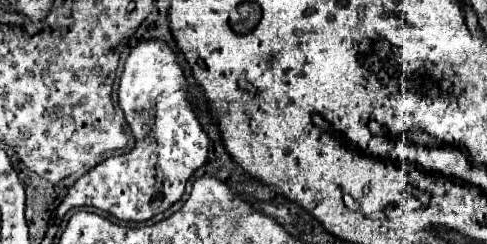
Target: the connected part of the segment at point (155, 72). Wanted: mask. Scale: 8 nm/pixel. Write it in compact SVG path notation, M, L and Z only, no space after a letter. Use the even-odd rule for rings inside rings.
M144 41L132 49L122 71L118 103L126 123L132 127L136 139L134 149L108 157L84 173L62 199L58 217L74 207L92 205L122 221L148 221L180 199L186 181L204 165L208 157L208 137L192 111L186 79L176 63L176 55L164 41Z

